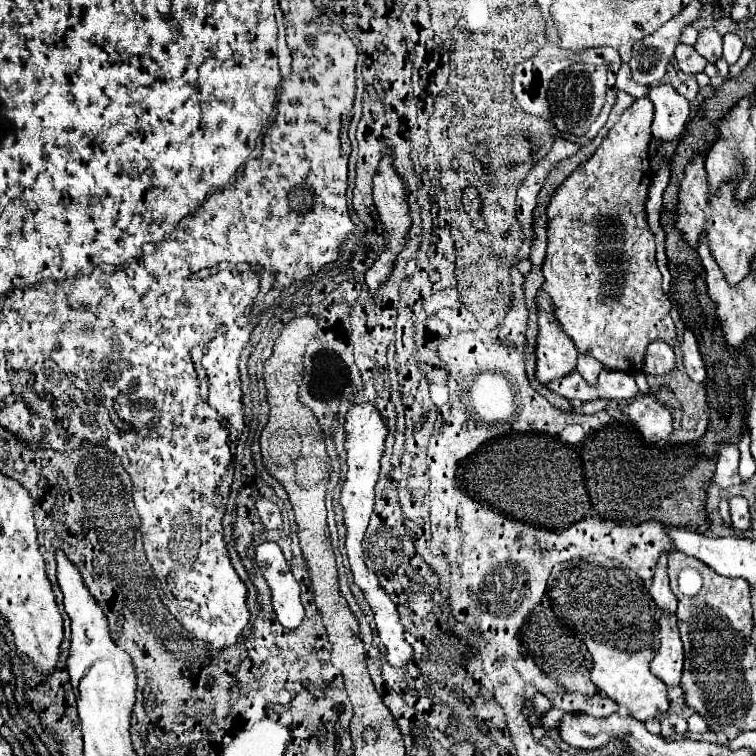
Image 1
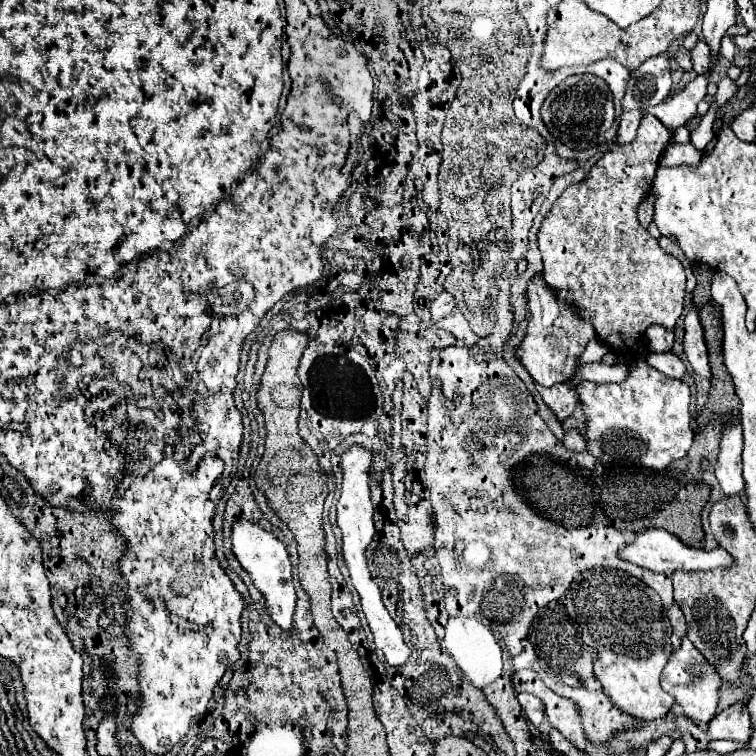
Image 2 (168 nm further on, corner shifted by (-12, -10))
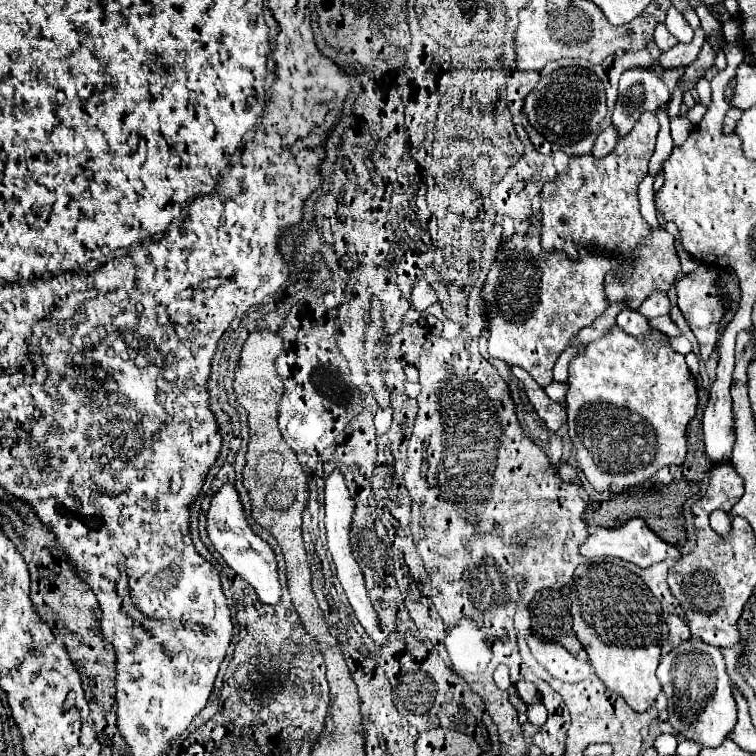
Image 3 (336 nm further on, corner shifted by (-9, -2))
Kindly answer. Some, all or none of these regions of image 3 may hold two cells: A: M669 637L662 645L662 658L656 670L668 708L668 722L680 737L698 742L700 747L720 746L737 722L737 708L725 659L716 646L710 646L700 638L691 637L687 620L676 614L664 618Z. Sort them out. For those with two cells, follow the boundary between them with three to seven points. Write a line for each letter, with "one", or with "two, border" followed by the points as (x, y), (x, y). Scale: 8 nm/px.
A: two, border (690, 637), (681, 641), (662, 655)

